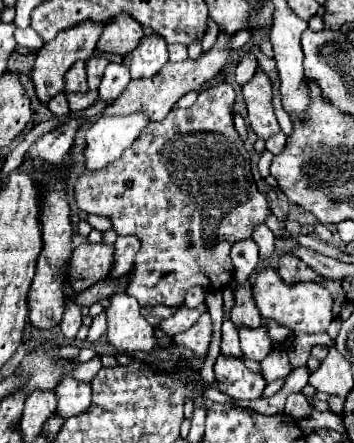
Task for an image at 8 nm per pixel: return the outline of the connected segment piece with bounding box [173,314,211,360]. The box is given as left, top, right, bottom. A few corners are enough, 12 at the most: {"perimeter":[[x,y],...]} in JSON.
{"perimeter":[[203,314],[195,326],[173,340],[205,360],[211,344],[211,316]]}

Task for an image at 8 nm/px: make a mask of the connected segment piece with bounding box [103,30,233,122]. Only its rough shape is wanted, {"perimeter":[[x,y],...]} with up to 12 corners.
{"perimeter":[[219,30],[197,60],[167,62],[131,80],[103,114],[143,110],[155,122],[231,60],[233,34]]}

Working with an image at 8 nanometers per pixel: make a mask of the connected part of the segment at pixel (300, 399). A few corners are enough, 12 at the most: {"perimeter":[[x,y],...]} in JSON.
{"perimeter":[[291,394],[285,414],[301,420],[311,416],[307,396]]}

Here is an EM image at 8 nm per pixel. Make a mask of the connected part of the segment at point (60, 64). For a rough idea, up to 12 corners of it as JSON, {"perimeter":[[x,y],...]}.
{"perimeter":[[103,22],[61,30],[37,52],[41,102],[63,92],[63,74],[93,54]]}

